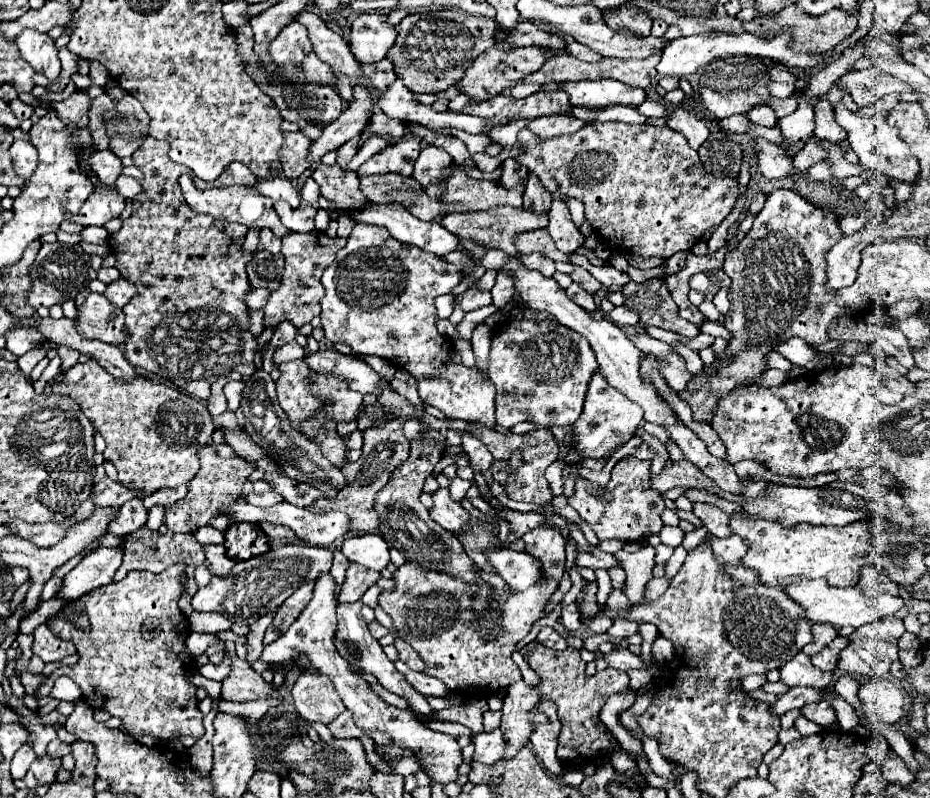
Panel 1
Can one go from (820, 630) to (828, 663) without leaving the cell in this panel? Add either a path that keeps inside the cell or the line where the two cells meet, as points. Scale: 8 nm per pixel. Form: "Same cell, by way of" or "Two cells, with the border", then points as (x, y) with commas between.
Two cells, with the border (811, 658), (813, 655), (819, 653), (819, 651), (822, 651), (827, 645), (829, 645), (831, 641), (834, 641), (838, 636)

